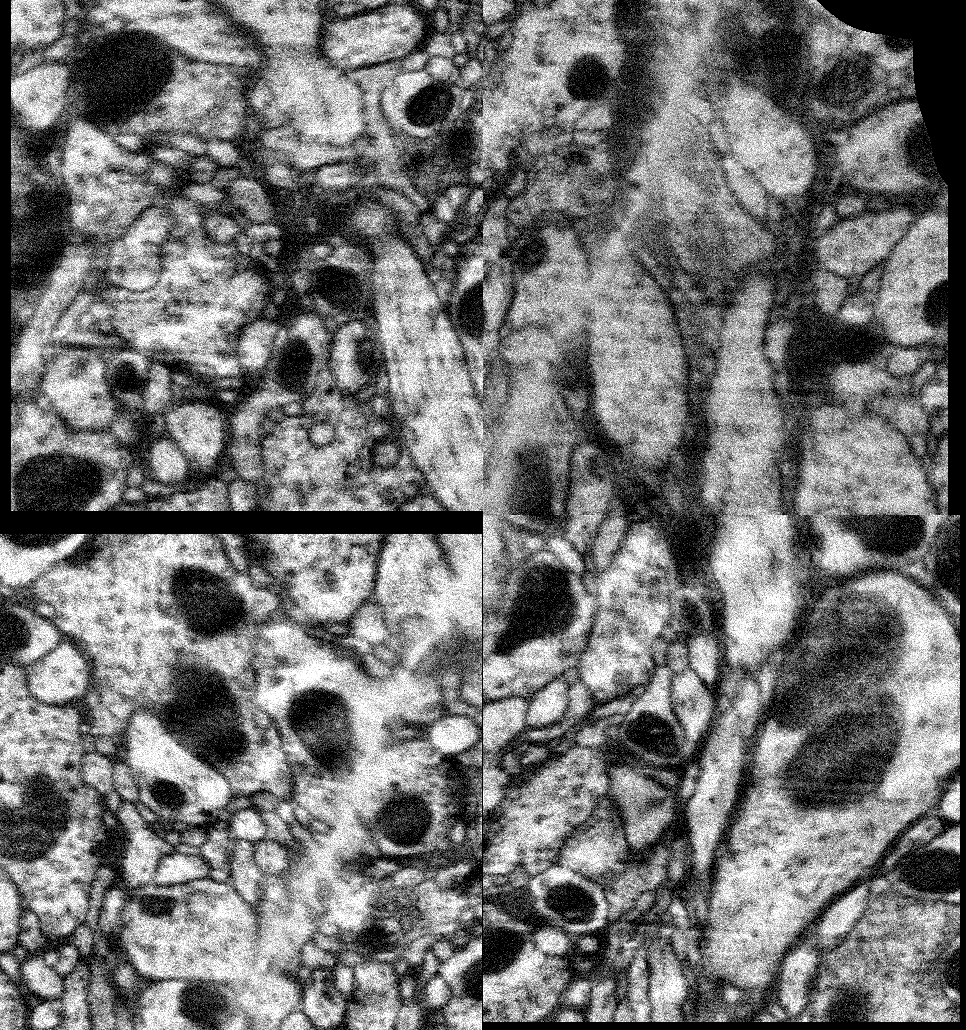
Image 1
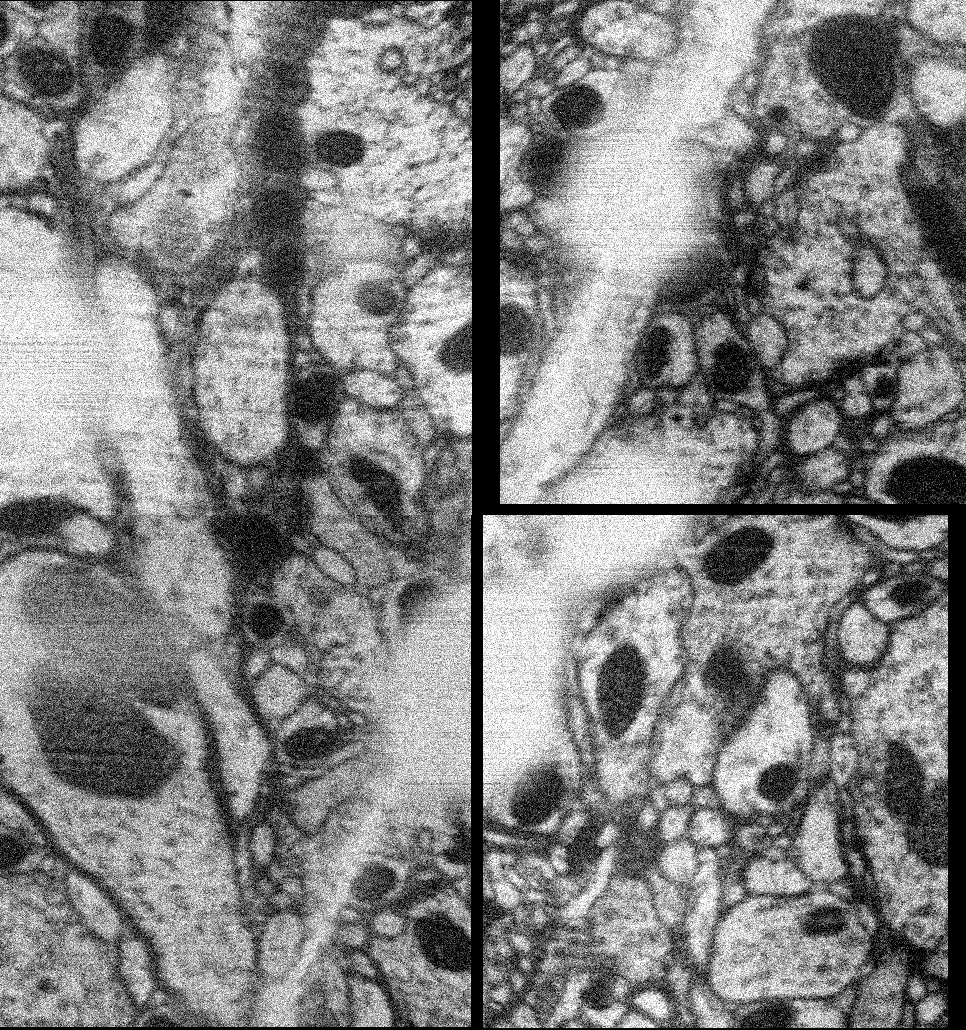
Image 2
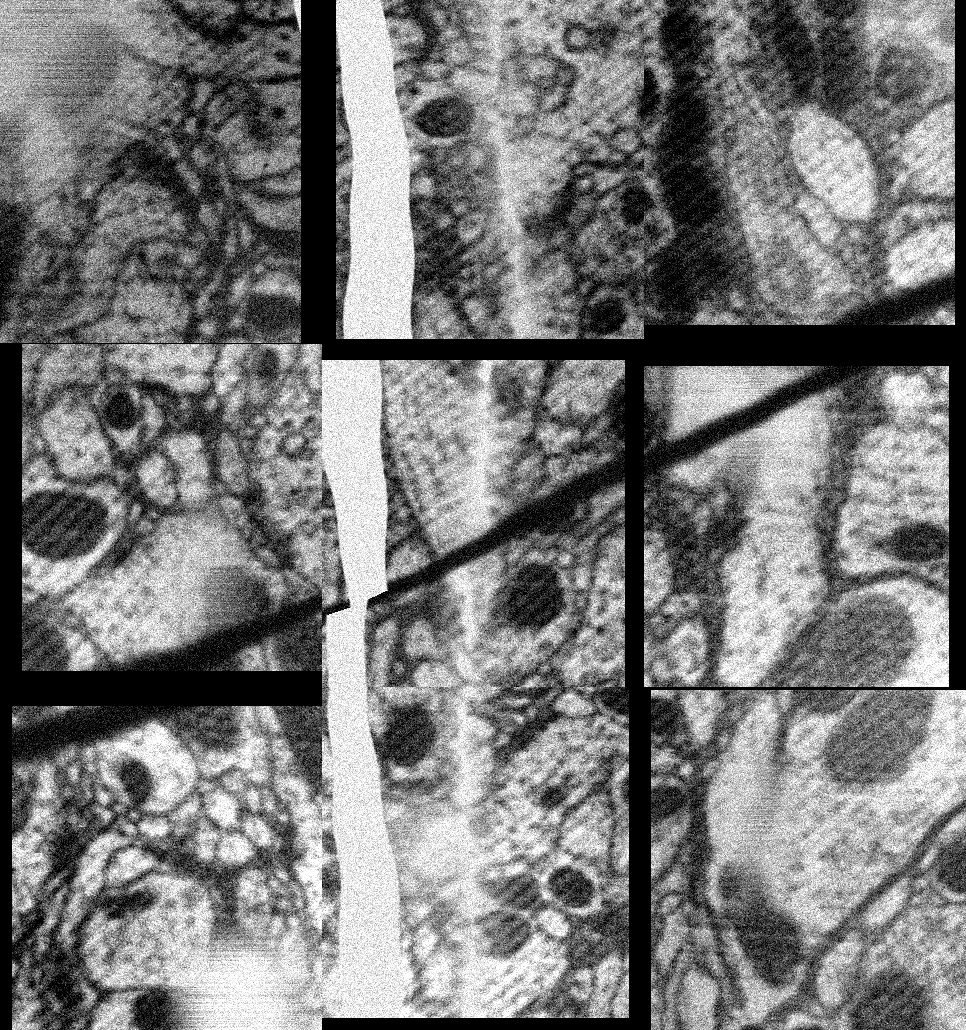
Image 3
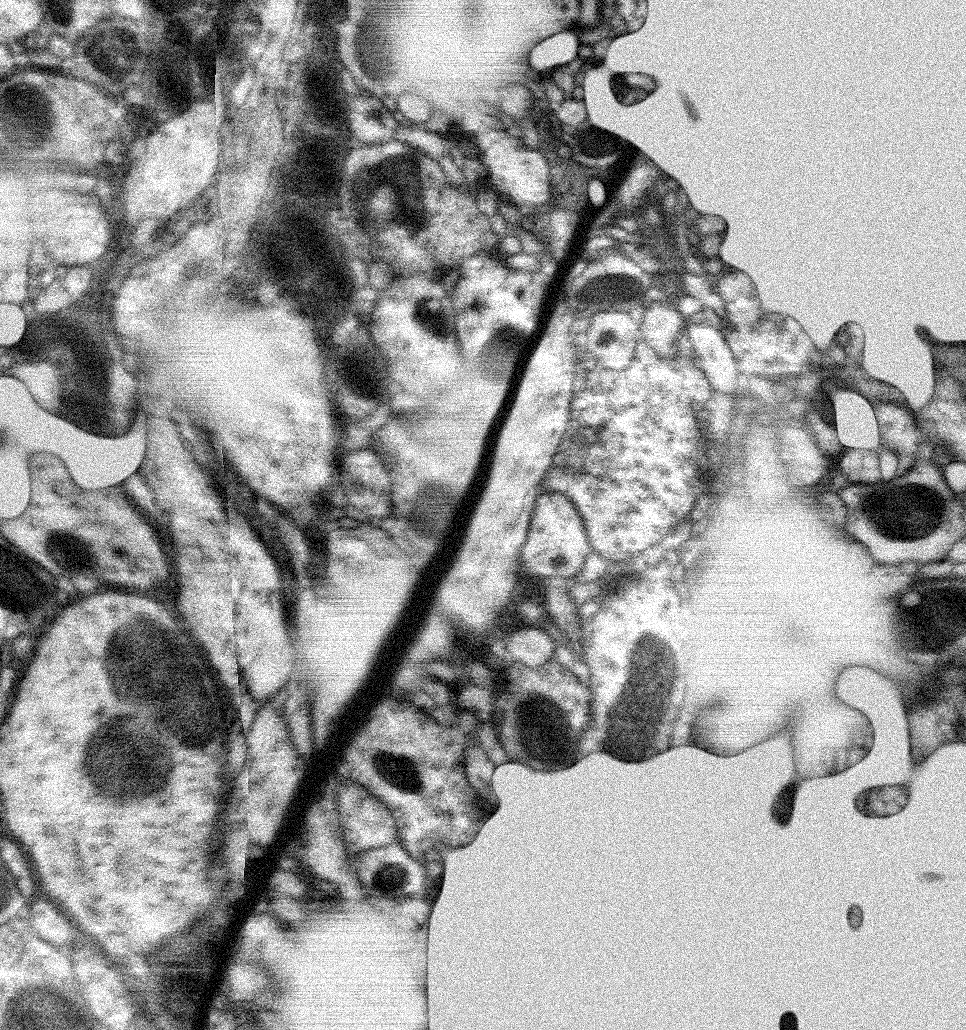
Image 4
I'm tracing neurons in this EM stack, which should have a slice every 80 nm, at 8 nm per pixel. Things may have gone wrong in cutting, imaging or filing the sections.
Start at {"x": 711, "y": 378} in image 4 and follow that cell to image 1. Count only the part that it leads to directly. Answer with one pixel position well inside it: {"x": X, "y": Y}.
{"x": 253, "y": 348}

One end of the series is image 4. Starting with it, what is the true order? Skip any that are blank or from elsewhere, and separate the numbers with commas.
4, 3, 1, 2

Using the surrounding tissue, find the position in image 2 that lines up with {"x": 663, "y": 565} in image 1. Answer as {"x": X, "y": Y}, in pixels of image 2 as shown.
{"x": 286, "y": 585}

